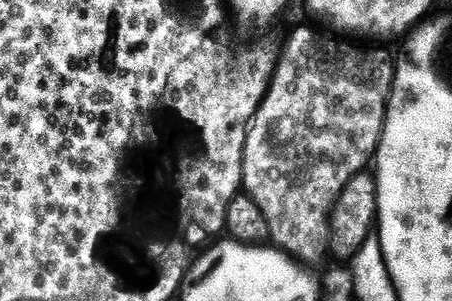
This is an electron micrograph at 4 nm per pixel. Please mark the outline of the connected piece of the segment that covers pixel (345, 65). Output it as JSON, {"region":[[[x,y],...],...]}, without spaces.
{"region":[[[296,30],[289,36],[288,43],[284,46],[284,54],[282,50],[276,69],[272,74],[272,85],[268,87],[268,95],[262,100],[256,115],[252,117],[244,149],[243,189],[254,200],[254,204],[258,204],[258,208],[262,208],[262,216],[266,216],[266,220],[270,224],[269,239],[285,254],[295,258],[301,264],[312,264],[308,262],[316,262],[323,254],[329,253],[328,219],[342,188],[346,188],[346,184],[354,176],[365,173],[367,166],[364,165],[367,162],[369,165],[373,161],[375,152],[380,146],[380,137],[384,131],[384,121],[388,111],[388,101],[392,95],[392,81],[396,75],[397,63],[392,62],[391,56],[386,51],[363,50],[360,46],[351,46],[348,43],[351,41],[336,38],[327,38],[326,35],[319,34],[316,30]]]}

